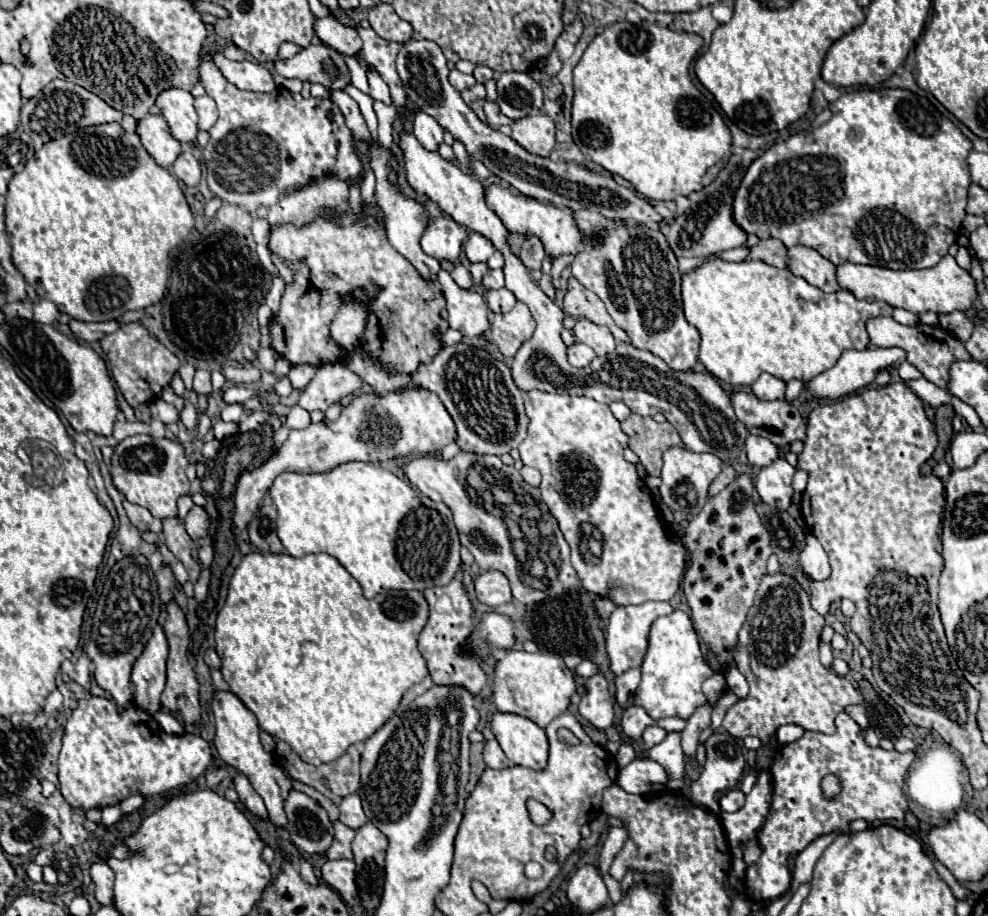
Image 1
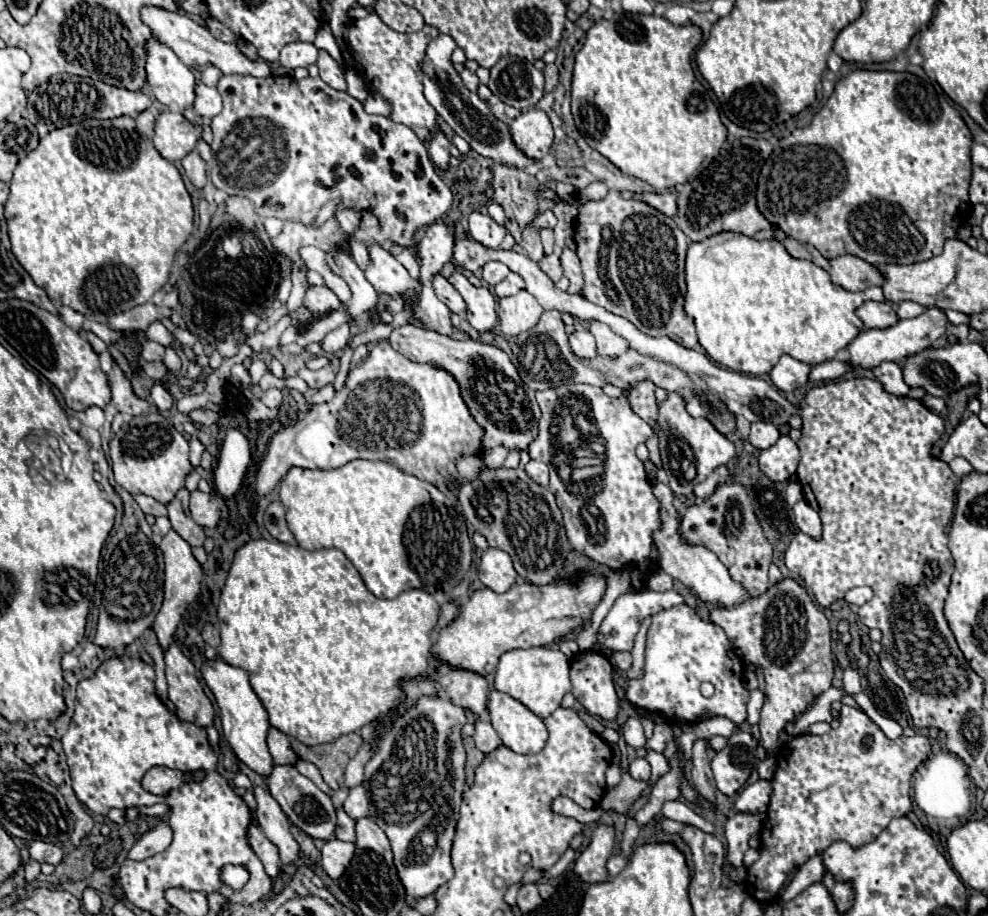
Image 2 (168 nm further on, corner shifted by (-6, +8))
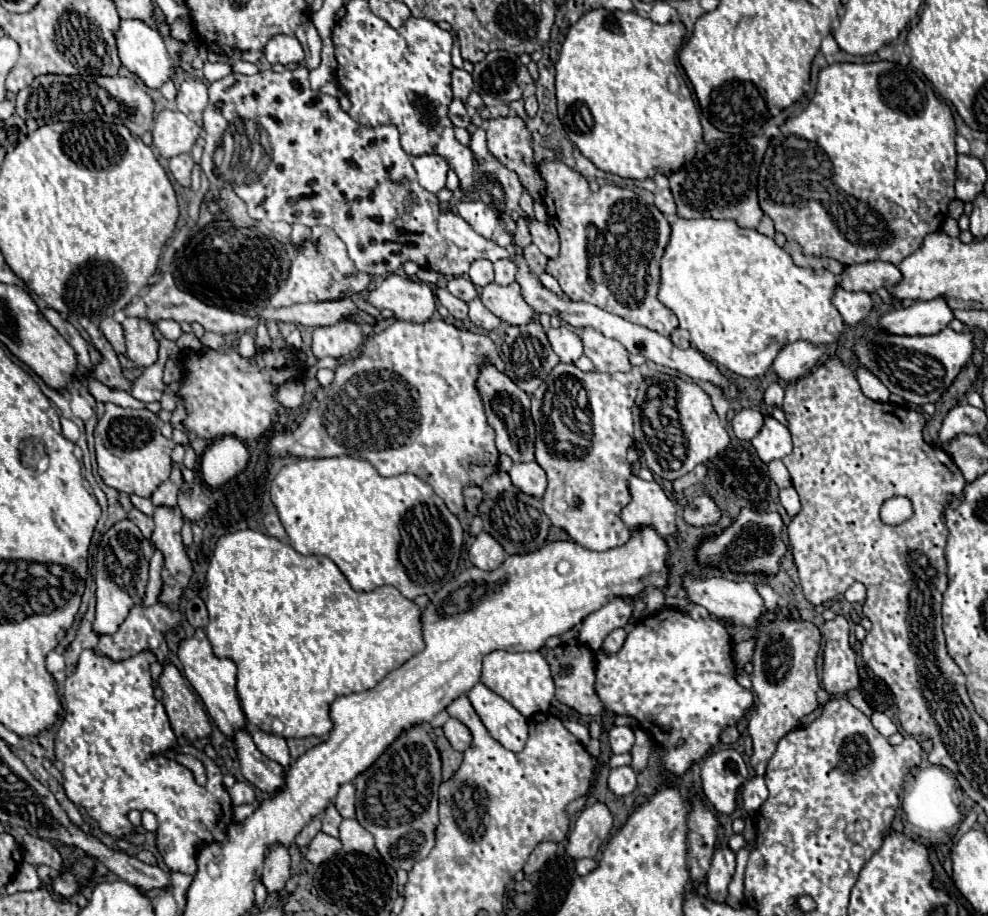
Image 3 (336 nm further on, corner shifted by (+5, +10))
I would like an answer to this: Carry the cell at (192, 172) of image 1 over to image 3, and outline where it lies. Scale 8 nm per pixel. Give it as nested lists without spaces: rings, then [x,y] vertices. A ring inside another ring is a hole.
[[[180,154],[180,156],[170,158],[170,172],[184,188],[190,188],[192,166],[194,166],[194,160],[190,154]]]

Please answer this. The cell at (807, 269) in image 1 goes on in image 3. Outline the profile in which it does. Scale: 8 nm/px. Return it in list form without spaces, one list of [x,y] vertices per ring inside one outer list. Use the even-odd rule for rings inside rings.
[[[862,262],[846,264],[840,274],[840,286],[852,292],[872,294],[876,288],[894,288],[900,282],[900,270],[888,262]]]

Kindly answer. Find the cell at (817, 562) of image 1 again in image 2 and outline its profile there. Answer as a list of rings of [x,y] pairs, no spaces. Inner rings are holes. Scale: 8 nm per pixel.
[[[805,500],[797,502],[793,506],[793,512],[795,512],[795,524],[799,526],[801,532],[805,532],[805,534],[809,534],[813,538],[821,536],[821,520],[819,520],[819,514]]]

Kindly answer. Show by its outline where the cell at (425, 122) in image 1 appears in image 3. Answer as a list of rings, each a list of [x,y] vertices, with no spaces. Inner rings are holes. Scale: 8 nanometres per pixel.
[[[424,154],[418,158],[412,158],[414,168],[418,172],[418,182],[430,190],[430,192],[438,192],[440,188],[444,188],[446,184],[446,160],[438,158],[438,154]]]

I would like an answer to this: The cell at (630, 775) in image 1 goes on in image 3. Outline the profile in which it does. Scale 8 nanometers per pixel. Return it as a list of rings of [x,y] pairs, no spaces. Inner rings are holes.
[[[620,766],[614,768],[610,772],[608,778],[608,788],[616,794],[616,796],[626,796],[636,788],[636,772],[632,770],[632,766]]]

